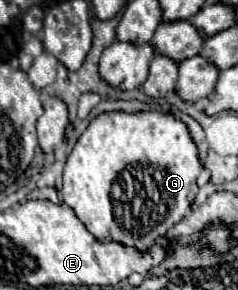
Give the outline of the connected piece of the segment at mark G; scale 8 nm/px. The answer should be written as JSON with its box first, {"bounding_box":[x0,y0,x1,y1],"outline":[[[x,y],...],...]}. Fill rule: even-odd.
{"bounding_box":[62,111,202,251],"outline":[[[122,111],[102,113],[90,121],[88,129],[80,135],[66,159],[62,199],[74,209],[76,217],[98,241],[116,241],[126,247],[146,251],[188,213],[198,193],[196,177],[200,169],[202,165],[198,161],[196,143],[180,119],[158,111],[142,111],[136,115]]]}

